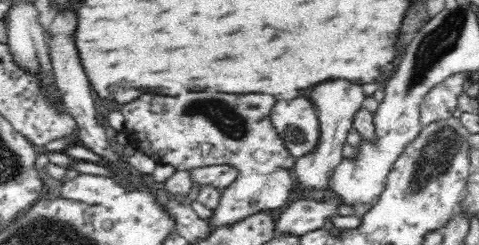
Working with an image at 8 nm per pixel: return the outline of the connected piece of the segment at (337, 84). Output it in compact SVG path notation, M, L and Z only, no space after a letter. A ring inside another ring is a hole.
M328 79L328 81L322 81L320 85L312 87L310 101L314 104L318 120L320 120L318 129L320 137L318 137L316 147L310 153L304 153L304 155L295 158L292 174L296 181L296 189L298 189L297 185L299 184L308 190L324 191L330 177L332 177L332 172L344 158L342 147L347 143L346 136L352 126L354 113L362 108L365 96L361 85L352 84L351 81L344 81L344 79Z

